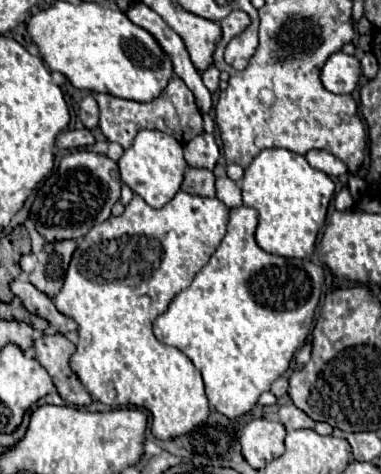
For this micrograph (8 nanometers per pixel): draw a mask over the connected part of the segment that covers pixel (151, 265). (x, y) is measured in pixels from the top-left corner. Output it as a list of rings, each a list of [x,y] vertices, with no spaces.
[[[180,190],[166,206],[156,210],[148,206],[142,196],[134,194],[122,216],[110,216],[106,222],[94,226],[86,238],[78,240],[64,286],[54,298],[56,308],[78,324],[80,342],[70,358],[70,366],[86,390],[106,406],[132,404],[152,412],[152,434],[158,440],[188,434],[206,422],[210,414],[200,372],[178,348],[156,340],[152,334],[152,322],[166,310],[178,292],[190,286],[196,276],[196,266],[202,270],[210,260],[226,234],[226,226],[228,206],[218,198],[204,198]]]

